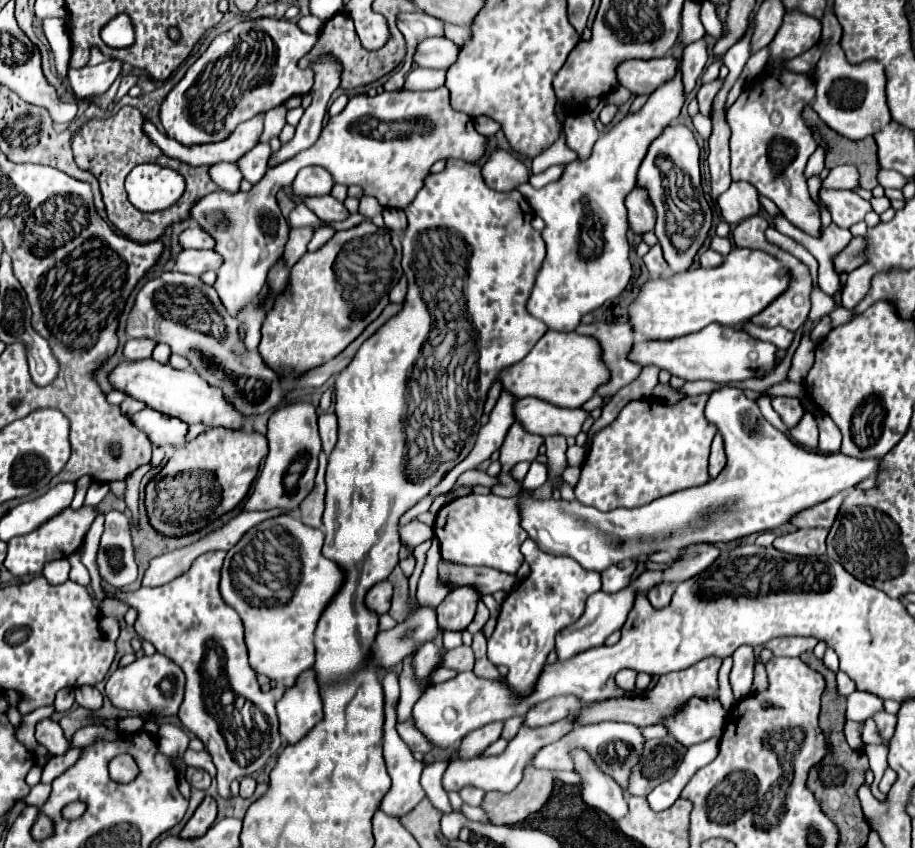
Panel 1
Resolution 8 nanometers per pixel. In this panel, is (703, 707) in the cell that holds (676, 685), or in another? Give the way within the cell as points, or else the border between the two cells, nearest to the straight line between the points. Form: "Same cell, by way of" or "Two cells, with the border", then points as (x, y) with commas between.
Two cells, with the border (661, 723), (665, 717), (679, 709), (684, 702), (687, 702), (688, 698), (717, 695)

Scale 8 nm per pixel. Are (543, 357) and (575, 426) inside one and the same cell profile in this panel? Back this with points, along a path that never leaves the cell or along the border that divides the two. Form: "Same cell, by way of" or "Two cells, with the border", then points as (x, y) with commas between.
Two cells, with the border (515, 399), (534, 397), (541, 398), (546, 402), (550, 402), (550, 404), (555, 404), (556, 406), (561, 406), (562, 408), (581, 408)

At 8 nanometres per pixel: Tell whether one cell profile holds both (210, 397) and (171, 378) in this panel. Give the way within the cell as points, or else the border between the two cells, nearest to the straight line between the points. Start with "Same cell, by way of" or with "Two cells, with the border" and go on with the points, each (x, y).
Same cell, by way of (191, 397)

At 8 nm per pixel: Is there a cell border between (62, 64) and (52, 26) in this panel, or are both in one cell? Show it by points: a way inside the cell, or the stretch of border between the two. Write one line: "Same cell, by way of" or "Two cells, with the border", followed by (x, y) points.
Same cell, by way of (60, 45)

